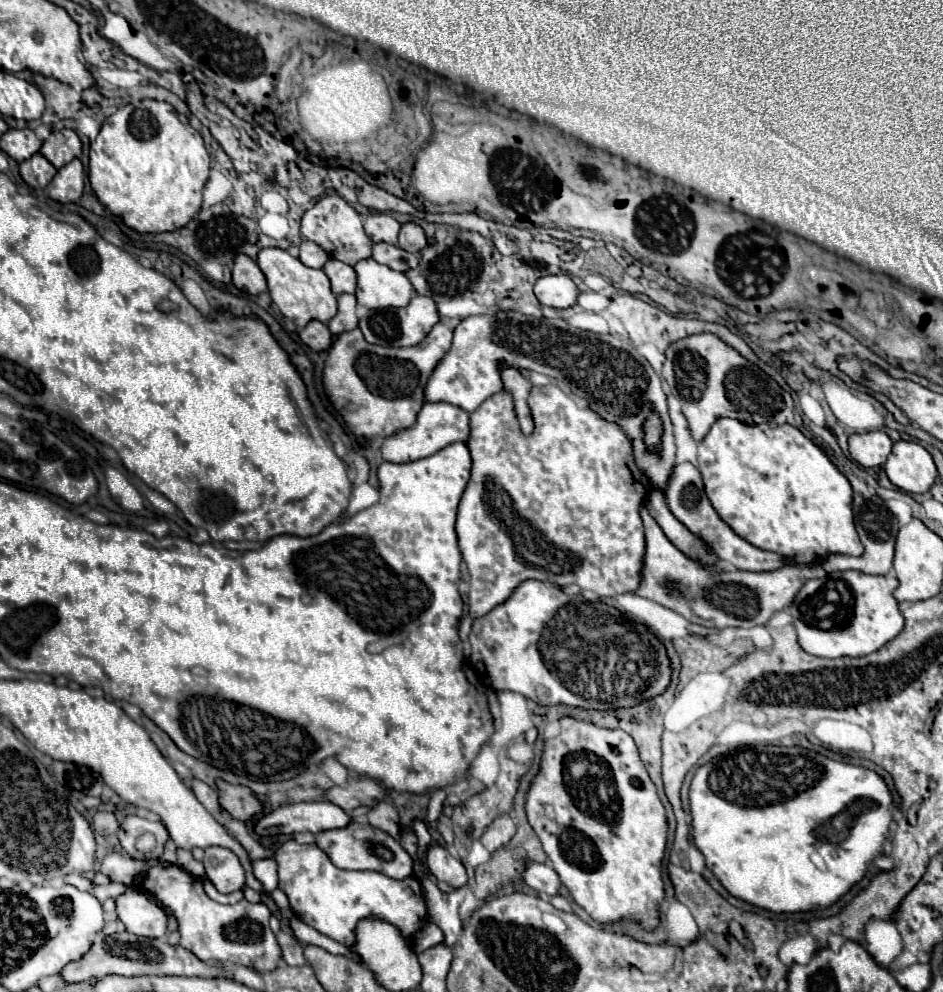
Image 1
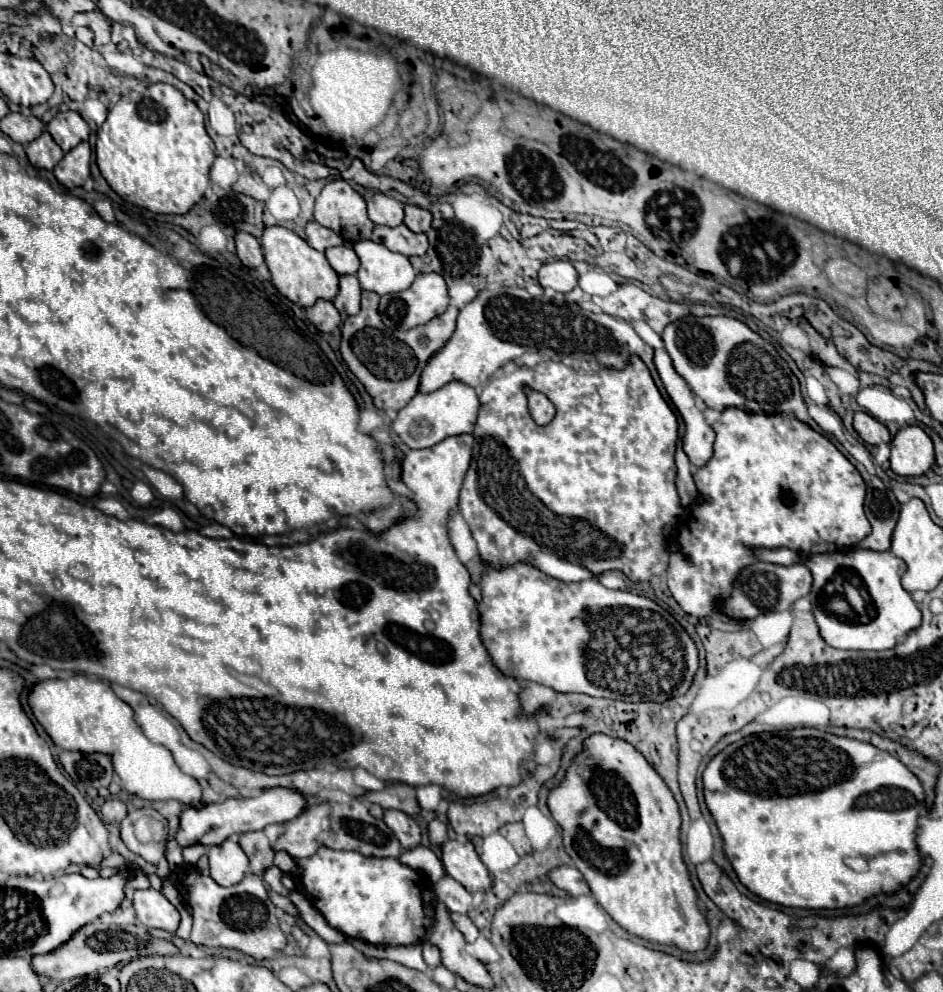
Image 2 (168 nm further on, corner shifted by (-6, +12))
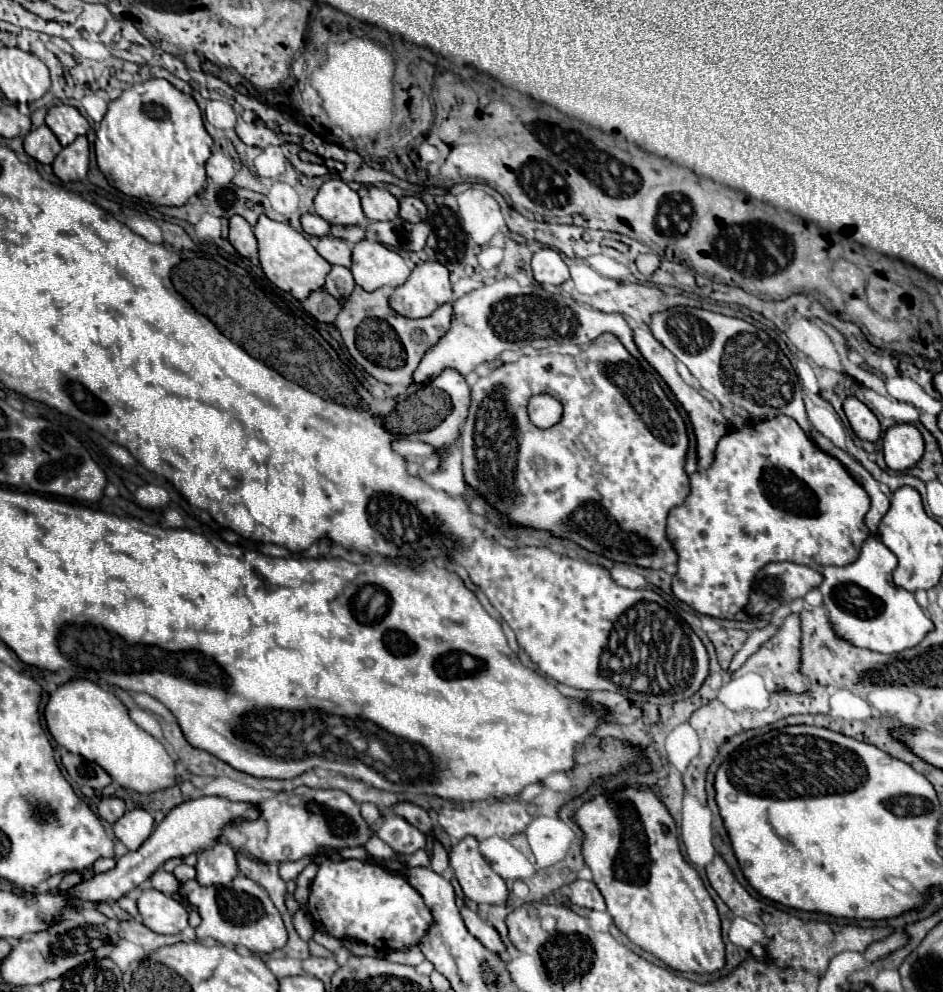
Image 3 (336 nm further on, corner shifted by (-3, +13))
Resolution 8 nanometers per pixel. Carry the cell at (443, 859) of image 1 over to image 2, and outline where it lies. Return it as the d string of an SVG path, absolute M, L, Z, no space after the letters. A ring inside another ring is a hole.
M454 839L442 845L442 863L446 873L462 883L470 893L486 891L492 885L488 869L482 865L474 845L468 839Z

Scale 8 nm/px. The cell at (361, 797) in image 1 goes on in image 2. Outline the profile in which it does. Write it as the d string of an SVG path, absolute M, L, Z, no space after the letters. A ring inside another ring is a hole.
M404 783L386 785L386 789L382 791L368 791L362 795L362 799L370 803L378 803L382 809L398 809L408 815L416 815L420 811L414 789Z

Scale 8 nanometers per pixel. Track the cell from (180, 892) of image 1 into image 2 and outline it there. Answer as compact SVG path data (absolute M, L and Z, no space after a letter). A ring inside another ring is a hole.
M182 867L174 873L184 875L178 877L176 887L192 911L194 925L190 939L196 945L238 949L254 959L272 959L284 949L286 937L278 927L276 907L268 899L266 885L258 875L246 873L246 877L238 885L222 887L212 877L200 875L192 867Z

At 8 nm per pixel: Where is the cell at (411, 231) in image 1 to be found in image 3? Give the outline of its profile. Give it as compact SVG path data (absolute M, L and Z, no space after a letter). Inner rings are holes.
M405 196L399 200L399 216L407 222L423 222L427 218L427 206L415 198L415 196Z

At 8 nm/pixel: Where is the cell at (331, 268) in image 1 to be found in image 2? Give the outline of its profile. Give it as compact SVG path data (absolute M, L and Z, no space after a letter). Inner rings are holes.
M340 245L340 247L326 249L326 259L330 261L332 269L334 269L338 275L356 275L356 273L358 273L360 259L358 259L358 255L354 253L352 247Z

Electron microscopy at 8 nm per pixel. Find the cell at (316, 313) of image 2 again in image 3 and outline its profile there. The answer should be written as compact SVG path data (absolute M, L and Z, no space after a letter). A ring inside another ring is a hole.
M315 290L303 300L303 308L319 322L335 322L341 312L341 304L327 290Z

